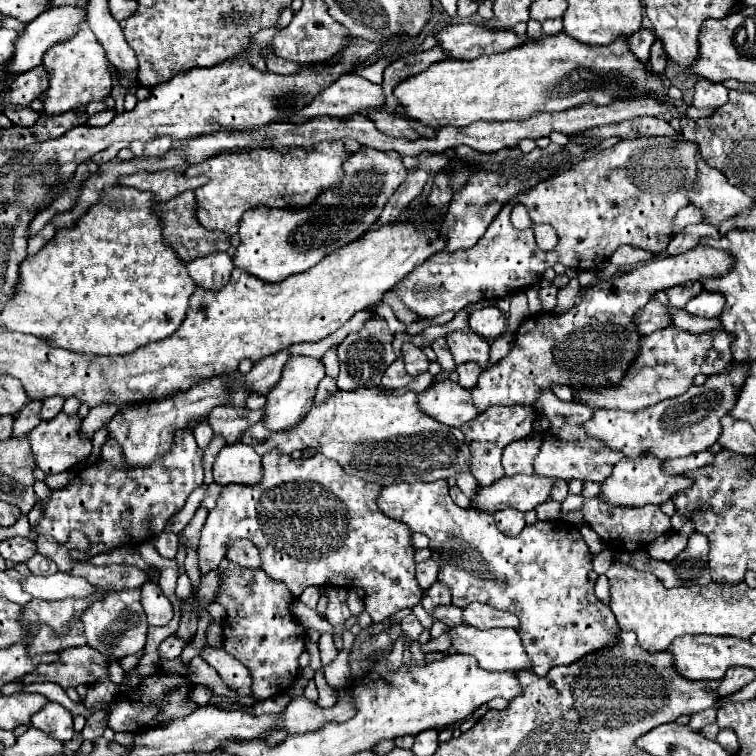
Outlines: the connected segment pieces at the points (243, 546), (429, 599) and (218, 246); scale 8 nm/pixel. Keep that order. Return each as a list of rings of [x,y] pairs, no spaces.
[[[238,540],[238,544],[230,544],[230,552],[226,554],[226,558],[236,562],[242,568],[260,568],[262,566],[258,548],[254,544],[250,544],[248,540]]]
[[[436,582],[426,590],[426,594],[422,598],[422,606],[428,614],[434,614],[434,610],[444,604],[450,604],[450,590],[444,584]]]
[[[182,192],[178,194],[176,198],[172,198],[170,202],[160,202],[156,204],[156,212],[160,216],[160,220],[164,222],[164,232],[166,232],[166,238],[170,240],[170,244],[174,244],[176,252],[182,256],[182,260],[190,262],[198,256],[204,256],[204,254],[210,254],[210,252],[226,252],[228,246],[230,246],[230,238],[227,234],[220,231],[206,230],[198,218],[196,218],[196,198],[194,198],[194,192]]]

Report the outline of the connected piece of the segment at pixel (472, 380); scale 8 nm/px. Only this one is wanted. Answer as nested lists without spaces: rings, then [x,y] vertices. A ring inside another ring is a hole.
[[[466,362],[466,364],[460,364],[460,366],[456,368],[456,372],[458,372],[458,384],[460,384],[462,388],[466,388],[466,390],[472,390],[472,388],[476,386],[478,376],[480,376],[482,370],[480,370],[476,364]]]

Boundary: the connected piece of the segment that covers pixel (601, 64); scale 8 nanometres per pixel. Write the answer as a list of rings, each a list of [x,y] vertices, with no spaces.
[[[564,32],[542,36],[538,40],[528,40],[506,52],[480,56],[476,60],[442,60],[428,66],[424,72],[406,78],[394,88],[398,102],[404,106],[406,118],[414,118],[426,126],[466,126],[476,120],[504,122],[504,120],[528,120],[538,112],[562,112],[582,104],[612,104],[616,100],[646,98],[666,100],[664,80],[648,70],[648,66],[638,60],[630,48],[628,38],[618,36],[610,46],[586,46],[578,40],[566,36]]]

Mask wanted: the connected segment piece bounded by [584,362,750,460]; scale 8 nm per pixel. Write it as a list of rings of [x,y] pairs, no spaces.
[[[748,362],[736,364],[730,368],[730,372],[708,376],[708,380],[702,386],[692,386],[684,394],[662,400],[644,410],[596,410],[592,420],[586,422],[584,428],[590,436],[604,440],[604,444],[608,444],[614,450],[620,450],[628,458],[636,458],[642,452],[654,452],[656,456],[662,456],[662,460],[670,460],[708,450],[720,438],[720,418],[728,414],[730,408],[734,408],[734,402],[738,400],[738,394],[746,380],[748,368]]]

